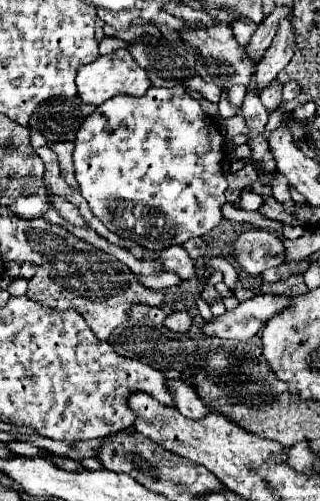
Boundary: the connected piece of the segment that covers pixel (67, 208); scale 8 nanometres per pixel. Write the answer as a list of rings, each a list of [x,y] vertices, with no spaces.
[[[50,194],[50,202],[52,202],[52,206],[58,210],[58,214],[60,214],[66,222],[70,222],[72,226],[78,226],[78,228],[88,228],[88,224],[86,224],[86,220],[82,218],[80,210],[78,210],[72,202],[68,202],[66,198],[56,196],[56,194]]]

